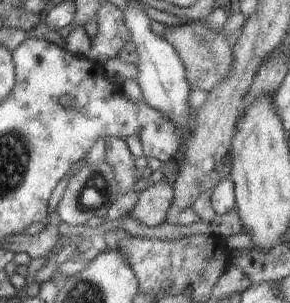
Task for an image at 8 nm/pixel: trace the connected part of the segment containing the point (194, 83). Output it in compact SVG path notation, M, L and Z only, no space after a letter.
M189 20L192 21L191 24L167 27L167 33L163 37L177 51L184 64L190 87L208 93L228 77L234 58L227 51L227 35L225 33L204 27L202 21Z

